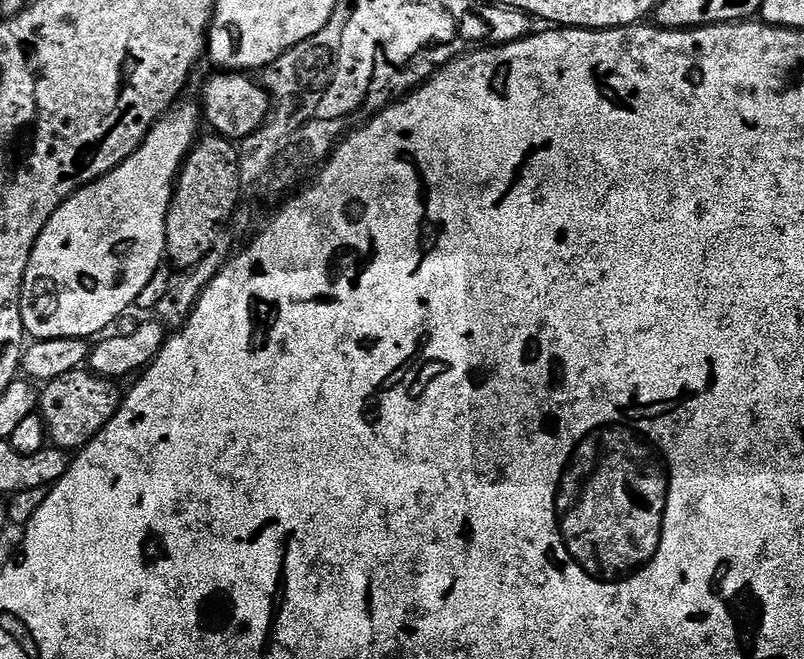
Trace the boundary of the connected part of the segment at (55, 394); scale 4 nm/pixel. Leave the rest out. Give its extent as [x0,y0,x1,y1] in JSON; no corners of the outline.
[38,369,122,452]

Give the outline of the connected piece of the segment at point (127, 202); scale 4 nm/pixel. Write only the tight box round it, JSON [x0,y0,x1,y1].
[20,103,202,340]

